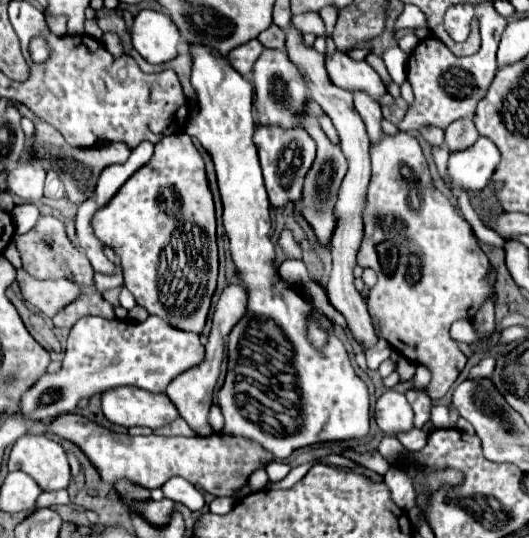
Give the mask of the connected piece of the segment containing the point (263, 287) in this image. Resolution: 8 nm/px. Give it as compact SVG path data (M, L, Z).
M187 46L193 60L191 84L197 92L199 114L187 122L185 132L197 138L215 162L223 200L223 226L229 236L233 262L249 292L247 314L227 338L229 370L217 394L225 416L223 432L259 442L279 460L301 446L365 438L371 422L367 384L355 374L347 350L335 334L323 350L309 346L303 336L305 318L309 312L315 312L315 306L293 284L279 280L273 266L275 248L269 238L269 198L253 144L253 84L217 48Z

